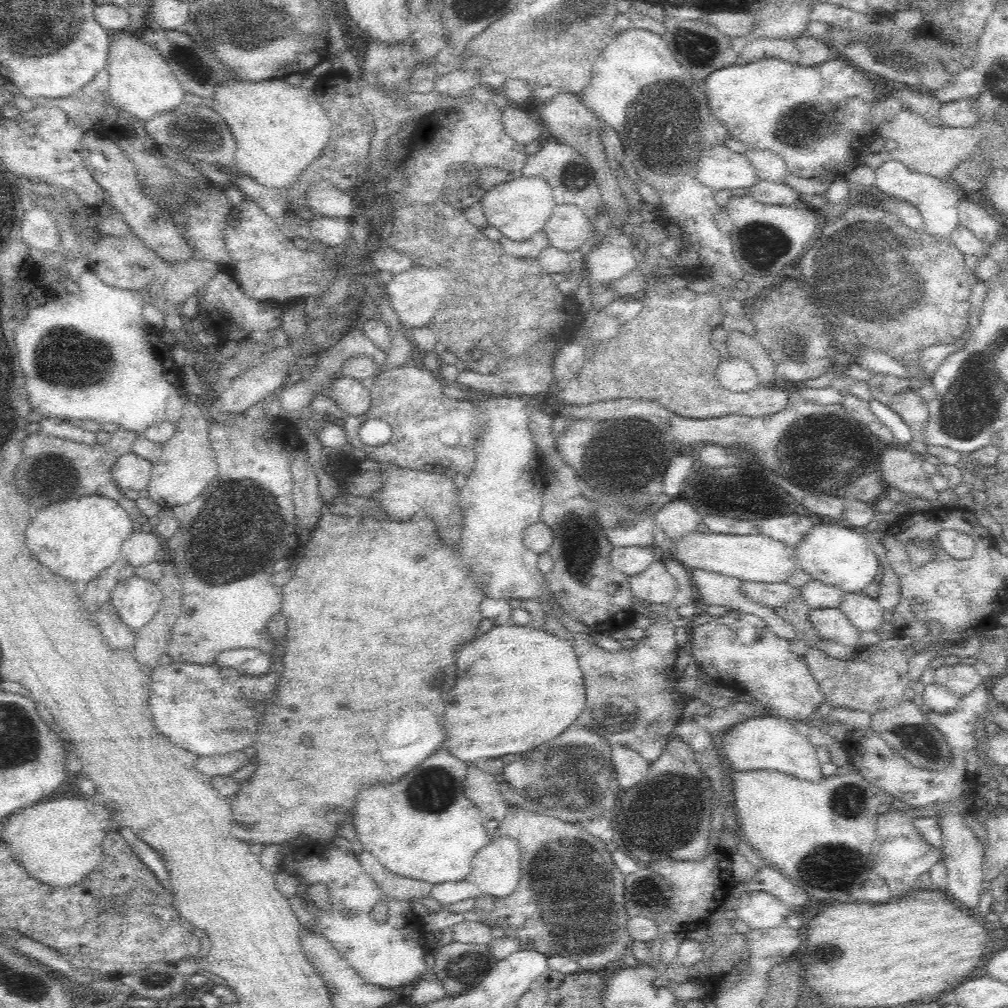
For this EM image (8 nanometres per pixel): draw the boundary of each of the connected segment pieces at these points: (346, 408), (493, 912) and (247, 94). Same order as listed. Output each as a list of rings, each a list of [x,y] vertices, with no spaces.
[[[337,375],[324,390],[344,415],[360,416],[372,404],[371,392],[359,380]]]
[[[512,805],[505,808],[505,813],[500,819],[485,818],[484,822],[486,822],[486,830],[490,832],[491,840],[503,836],[518,839],[522,856],[522,876],[520,876],[518,886],[512,894],[505,897],[480,893],[475,897],[474,908],[464,914],[452,914],[446,910],[439,910],[434,914],[424,916],[426,934],[439,936],[444,929],[460,924],[462,920],[480,920],[495,929],[497,933],[517,939],[524,950],[546,954],[547,957],[554,954],[568,956],[573,961],[576,960],[582,970],[598,970],[610,962],[612,964],[619,962],[619,959],[626,954],[632,954],[633,939],[627,930],[630,919],[625,910],[622,892],[625,874],[614,866],[610,852],[606,852],[606,846],[598,838],[586,832],[581,823],[564,822]]]
[[[234,77],[221,82],[214,92],[213,109],[226,121],[236,143],[235,172],[254,179],[266,188],[282,188],[291,185],[296,176],[320,156],[330,138],[332,123],[324,108],[316,100],[312,90],[294,88],[283,79],[268,79],[260,82],[245,81]]]

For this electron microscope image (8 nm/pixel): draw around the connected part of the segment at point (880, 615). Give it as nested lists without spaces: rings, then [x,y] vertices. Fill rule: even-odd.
[[[865,592],[843,593],[839,609],[860,632],[877,632],[888,614]]]

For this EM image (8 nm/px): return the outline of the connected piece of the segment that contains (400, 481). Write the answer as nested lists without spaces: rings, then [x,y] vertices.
[[[381,464],[380,469],[383,466],[386,466],[383,470],[385,481],[384,486],[378,491],[378,497],[385,515],[392,516],[394,520],[407,521],[418,513],[426,513],[435,522],[436,531],[448,546],[460,542],[460,528],[463,528],[464,515],[458,498],[460,489],[456,486],[453,476],[445,472],[438,474],[434,471],[412,470],[388,464]]]

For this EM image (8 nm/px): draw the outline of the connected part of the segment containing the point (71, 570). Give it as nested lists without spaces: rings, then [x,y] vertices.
[[[106,496],[72,497],[36,512],[30,528],[26,528],[26,544],[54,574],[88,582],[123,560],[121,548],[132,532],[133,521],[118,502]]]

